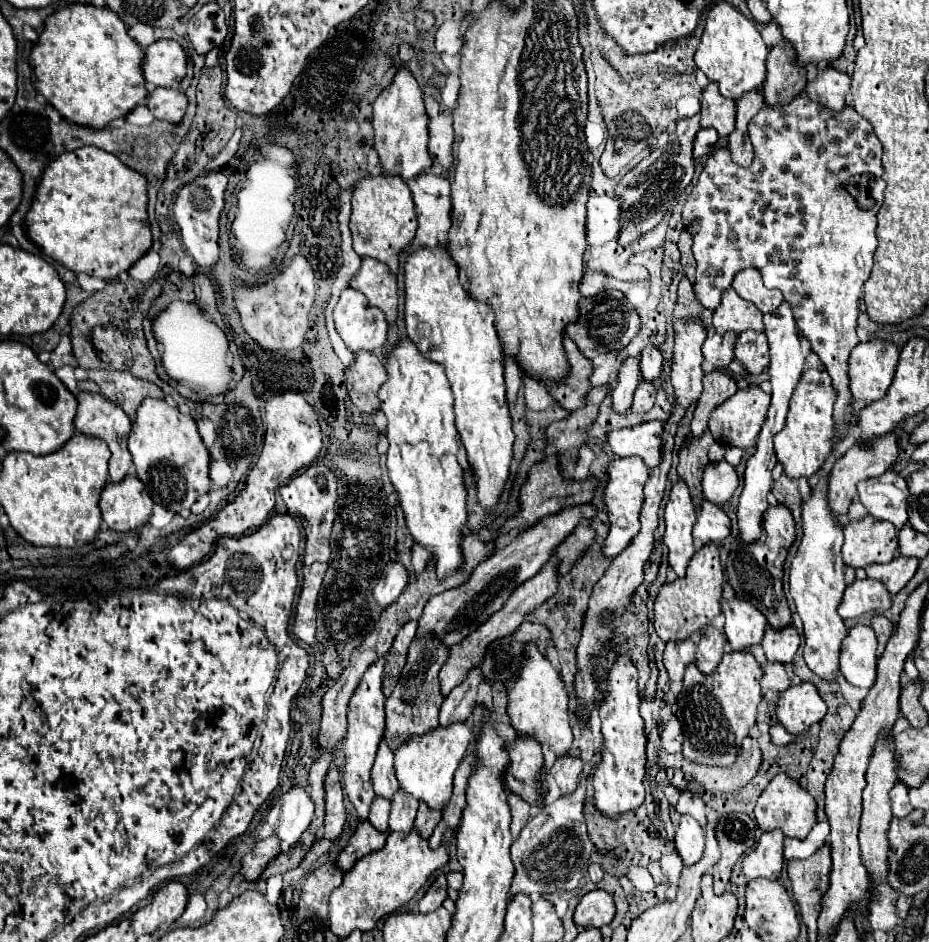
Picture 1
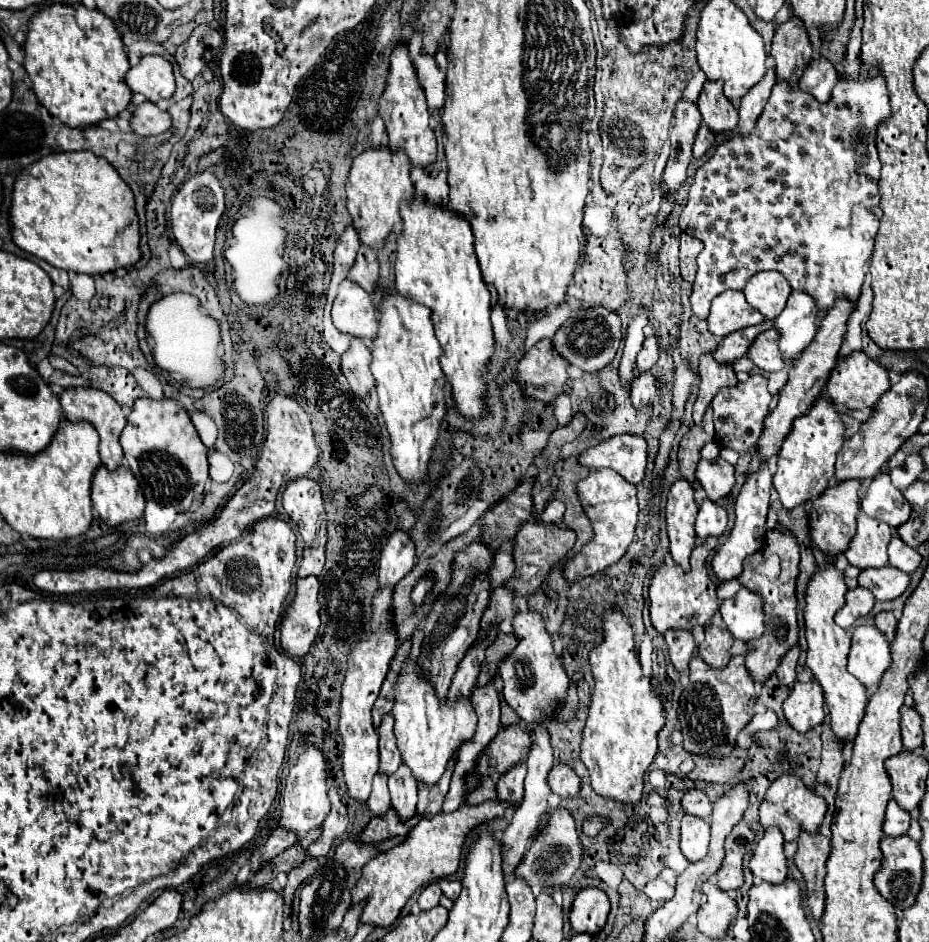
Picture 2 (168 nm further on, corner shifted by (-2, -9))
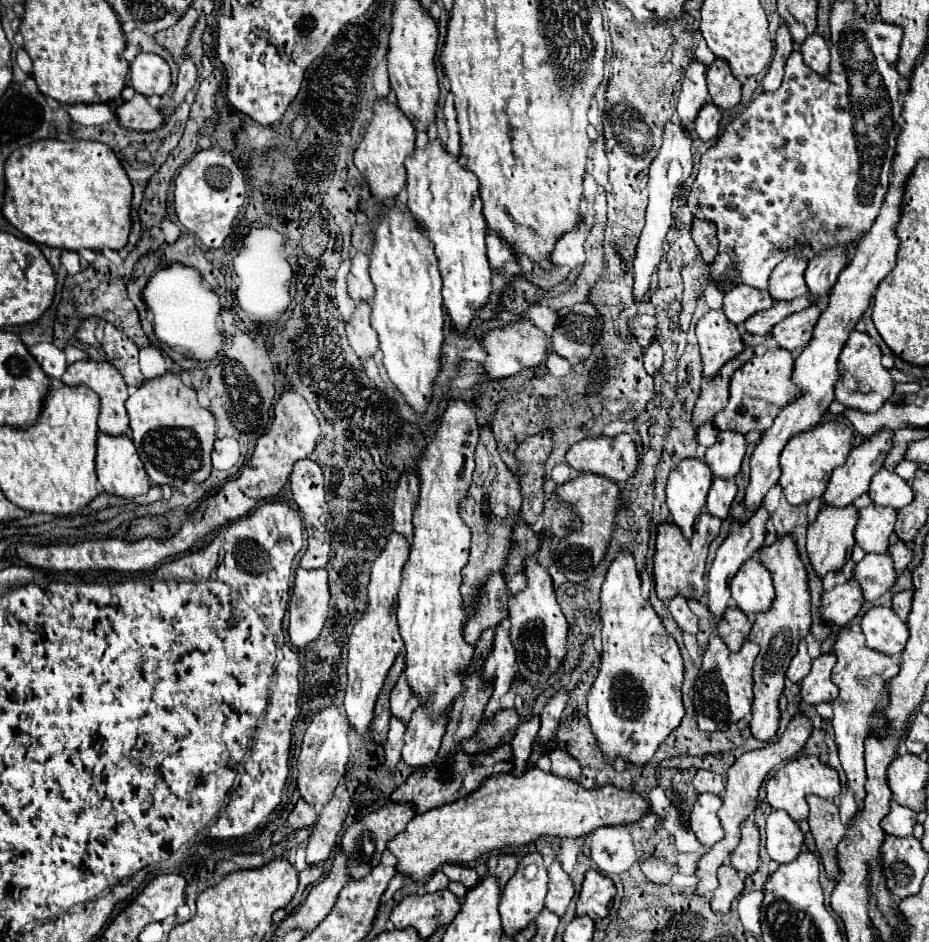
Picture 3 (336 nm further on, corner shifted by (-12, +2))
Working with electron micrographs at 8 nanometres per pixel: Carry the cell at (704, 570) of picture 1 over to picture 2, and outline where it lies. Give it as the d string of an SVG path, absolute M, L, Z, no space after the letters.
M707 537L703 541L697 541L697 547L691 555L691 571L683 573L677 565L661 565L651 581L649 587L649 601L651 601L651 623L657 629L659 635L663 635L669 629L683 629L691 631L693 627L709 625L713 615L717 613L721 601L717 599L715 593L715 583L709 577L707 571L707 557L711 551L715 551L719 539L717 537Z

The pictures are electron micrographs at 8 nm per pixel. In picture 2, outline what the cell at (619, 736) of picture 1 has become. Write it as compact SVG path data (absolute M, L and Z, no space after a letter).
M605 613L603 631L605 641L589 653L595 691L583 731L581 759L589 769L591 787L597 795L617 803L635 805L643 793L645 771L657 753L657 733L665 723L665 711L649 679L641 673L631 625L623 613Z

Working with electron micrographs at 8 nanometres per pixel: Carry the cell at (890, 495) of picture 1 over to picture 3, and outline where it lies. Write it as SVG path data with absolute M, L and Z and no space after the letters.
M879 470L871 478L869 496L875 504L891 506L895 510L899 510L903 506L909 506L913 502L911 486L903 478L899 478L897 474L893 474L889 470Z

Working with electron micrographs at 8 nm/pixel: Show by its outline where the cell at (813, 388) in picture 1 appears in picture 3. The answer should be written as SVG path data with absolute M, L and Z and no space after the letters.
M827 422L813 428L807 434L799 434L789 440L785 450L781 452L781 478L779 478L779 484L789 504L799 506L799 504L811 502L813 498L823 496L831 478L831 472L837 466L843 466L851 452L851 436L853 432L851 428L847 428L847 424Z

